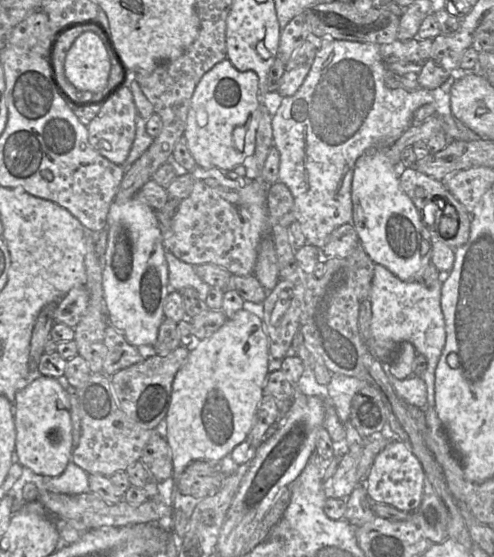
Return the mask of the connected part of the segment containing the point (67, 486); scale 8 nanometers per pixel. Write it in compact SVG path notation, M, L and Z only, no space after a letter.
M72 460L62 474L56 477L44 476L41 487L63 494L80 494L90 492L89 474Z

